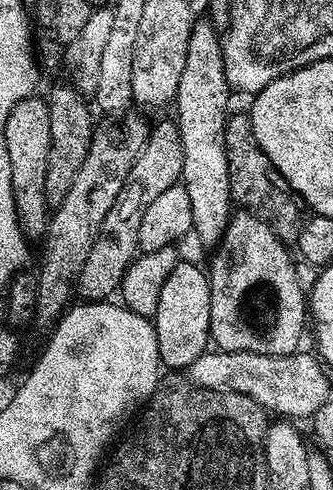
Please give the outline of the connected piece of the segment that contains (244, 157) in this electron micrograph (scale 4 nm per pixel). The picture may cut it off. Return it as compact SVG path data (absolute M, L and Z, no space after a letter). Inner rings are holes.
M232 112L227 118L227 126L225 127L225 151L229 159L229 187L231 188L231 200L236 206L242 207L244 210L258 213L264 221L269 223L269 227L274 231L285 243L295 243L299 240L299 232L303 230L305 220L305 206L298 193L295 193L288 187L287 180L277 171L277 167L273 167L273 163L269 159L269 155L265 155L265 151L261 151L261 147L257 143L257 139L251 130L251 118L246 112Z

